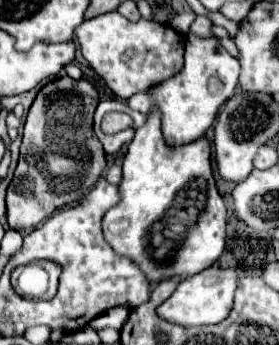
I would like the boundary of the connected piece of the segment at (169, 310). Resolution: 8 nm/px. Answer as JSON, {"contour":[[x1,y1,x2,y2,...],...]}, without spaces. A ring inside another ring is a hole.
{"contour":[[218,266,206,268,204,272,190,276,178,284,174,294,164,300,158,306,158,316,162,320,168,320,170,324,178,326,206,326,206,324,218,324,222,322,228,312,232,310,232,300,234,300,234,290,238,286,238,276,234,270,222,270]]}

